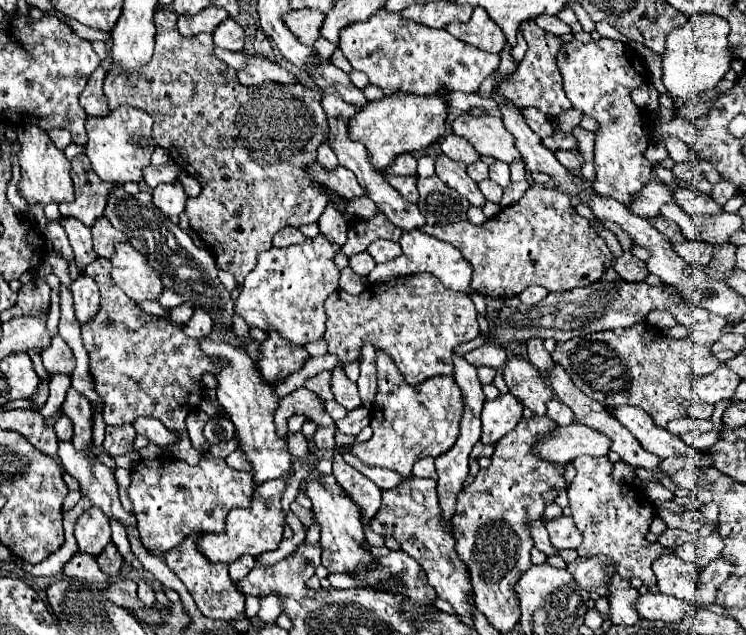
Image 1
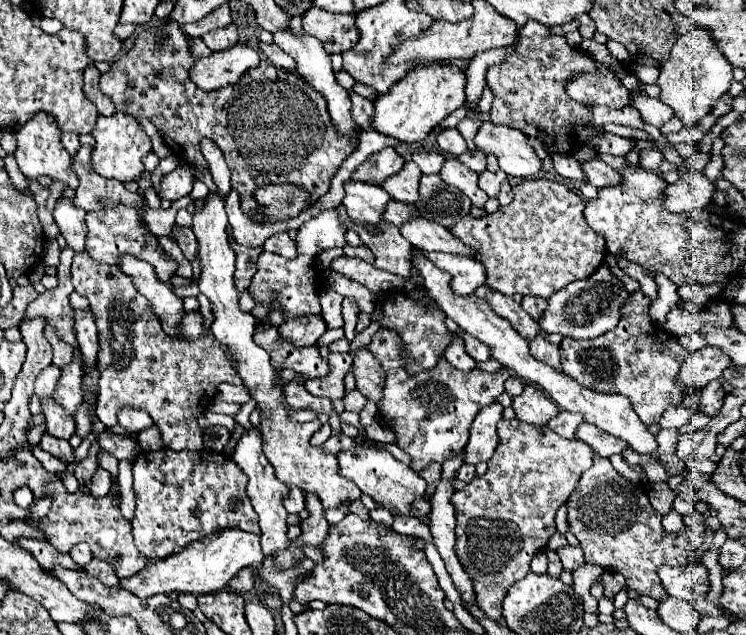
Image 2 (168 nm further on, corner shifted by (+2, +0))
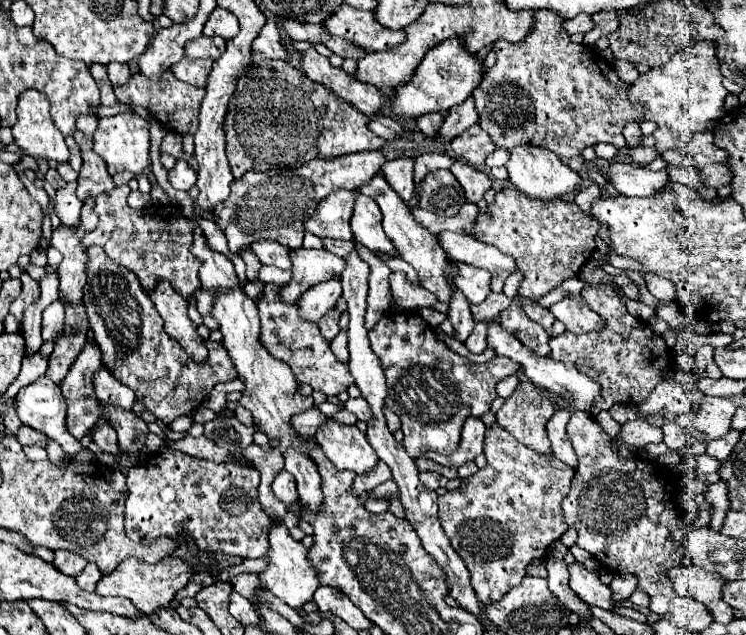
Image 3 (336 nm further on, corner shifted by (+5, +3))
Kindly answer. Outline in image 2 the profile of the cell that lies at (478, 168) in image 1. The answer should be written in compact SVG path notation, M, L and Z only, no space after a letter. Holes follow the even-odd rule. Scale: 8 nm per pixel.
M477 148L475 152L469 152L469 150L467 150L467 152L463 152L463 154L459 156L459 160L461 160L465 166L469 166L471 170L475 170L477 174L481 174L481 172L485 170L485 164L487 164L485 156L487 156L487 154L485 154L483 150L479 150L479 148Z

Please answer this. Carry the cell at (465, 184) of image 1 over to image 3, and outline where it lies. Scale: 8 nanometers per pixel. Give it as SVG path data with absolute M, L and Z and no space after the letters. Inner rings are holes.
M454 161L450 167L450 173L458 179L470 203L478 203L492 185L490 177L484 171L474 169L472 165L466 165L464 161Z

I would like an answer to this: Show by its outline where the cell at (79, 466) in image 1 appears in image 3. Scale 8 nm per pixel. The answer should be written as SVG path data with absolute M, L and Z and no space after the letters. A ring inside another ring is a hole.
M22 427L22 429L16 433L16 437L18 437L18 441L20 441L22 445L38 445L38 447L46 447L46 443L48 443L48 437L42 435L40 431L34 431L32 427Z

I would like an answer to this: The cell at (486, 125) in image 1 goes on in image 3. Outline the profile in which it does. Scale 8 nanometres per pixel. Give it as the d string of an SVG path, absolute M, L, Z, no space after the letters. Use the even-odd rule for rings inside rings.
M512 147L508 149L510 151L510 161L506 163L506 169L508 169L508 177L512 181L512 185L534 197L534 199L556 199L556 197L562 197L564 193L570 193L570 191L576 191L578 185L580 185L580 177L578 173L574 173L570 167L566 167L552 151L548 151L546 147Z

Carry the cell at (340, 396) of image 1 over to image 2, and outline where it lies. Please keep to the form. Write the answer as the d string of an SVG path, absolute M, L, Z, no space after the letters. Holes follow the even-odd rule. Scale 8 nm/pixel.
M359 390L347 392L343 400L345 400L345 410L349 410L349 412L357 412L357 414L359 414L359 412L365 408L365 404L367 404L365 396L363 396Z

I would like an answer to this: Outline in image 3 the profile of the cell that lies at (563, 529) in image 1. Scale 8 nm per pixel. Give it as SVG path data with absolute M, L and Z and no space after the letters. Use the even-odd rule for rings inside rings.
M574 561L568 565L570 571L570 589L586 603L590 605L598 605L602 609L612 609L612 591L598 579L596 573L588 571L582 563Z

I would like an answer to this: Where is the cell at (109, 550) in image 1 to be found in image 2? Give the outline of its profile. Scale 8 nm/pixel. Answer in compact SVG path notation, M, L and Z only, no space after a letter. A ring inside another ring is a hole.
M91 560L89 566L85 568L85 572L91 574L91 576L95 576L105 586L117 586L117 582L119 582L115 570L107 562L101 562L101 560Z

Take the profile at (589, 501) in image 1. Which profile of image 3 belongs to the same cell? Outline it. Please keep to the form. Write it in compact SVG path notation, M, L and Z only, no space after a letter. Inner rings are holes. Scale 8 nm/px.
M582 411L572 413L572 419L568 423L568 437L576 451L578 467L572 479L570 493L562 501L562 511L564 511L566 525L578 531L576 545L588 551L606 569L614 573L630 573L638 577L638 589L650 597L650 611L668 613L668 603L670 599L676 597L676 593L670 589L670 579L666 577L666 569L682 563L688 525L676 515L672 489L670 489L670 495L666 493L666 487L662 481L662 479L668 479L666 469L660 467L658 461L644 459L644 457L622 459L618 451L610 449L610 443L608 443L610 437L598 427L592 415L586 415Z

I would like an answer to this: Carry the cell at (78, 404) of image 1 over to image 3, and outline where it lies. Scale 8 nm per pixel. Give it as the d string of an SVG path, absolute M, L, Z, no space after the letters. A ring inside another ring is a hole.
M66 305L66 323L64 323L64 337L58 339L54 345L54 351L48 361L46 377L52 379L56 385L62 383L66 377L66 371L70 371L74 359L84 347L86 341L86 331L88 331L88 317L86 309L80 307L68 307Z

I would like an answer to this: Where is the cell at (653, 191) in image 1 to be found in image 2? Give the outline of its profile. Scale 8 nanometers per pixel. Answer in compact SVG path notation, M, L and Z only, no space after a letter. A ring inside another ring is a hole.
M701 170L687 172L681 176L681 180L665 188L665 208L669 212L689 212L693 208L707 208L715 190L715 184L709 182Z

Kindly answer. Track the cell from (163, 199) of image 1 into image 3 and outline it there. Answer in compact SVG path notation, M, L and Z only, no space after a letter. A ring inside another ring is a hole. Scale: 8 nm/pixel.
M180 159L180 161L176 161L176 165L168 171L168 181L170 181L170 185L172 185L174 189L184 189L184 191L188 191L188 189L194 187L194 183L196 183L196 173L192 171L192 167L190 167L184 159Z

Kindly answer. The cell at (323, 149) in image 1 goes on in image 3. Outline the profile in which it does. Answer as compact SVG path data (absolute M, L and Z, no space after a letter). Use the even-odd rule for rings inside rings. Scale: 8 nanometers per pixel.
M394 271L390 275L390 287L392 287L394 303L400 305L402 309L428 307L428 305L436 303L436 297L430 291L426 291L422 285L410 283L404 271Z

